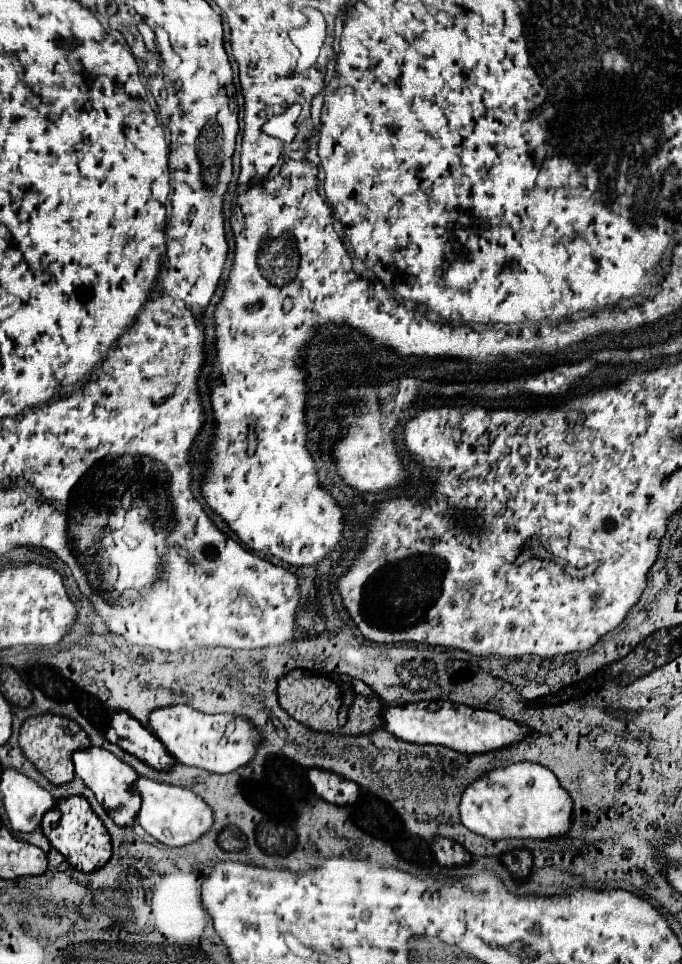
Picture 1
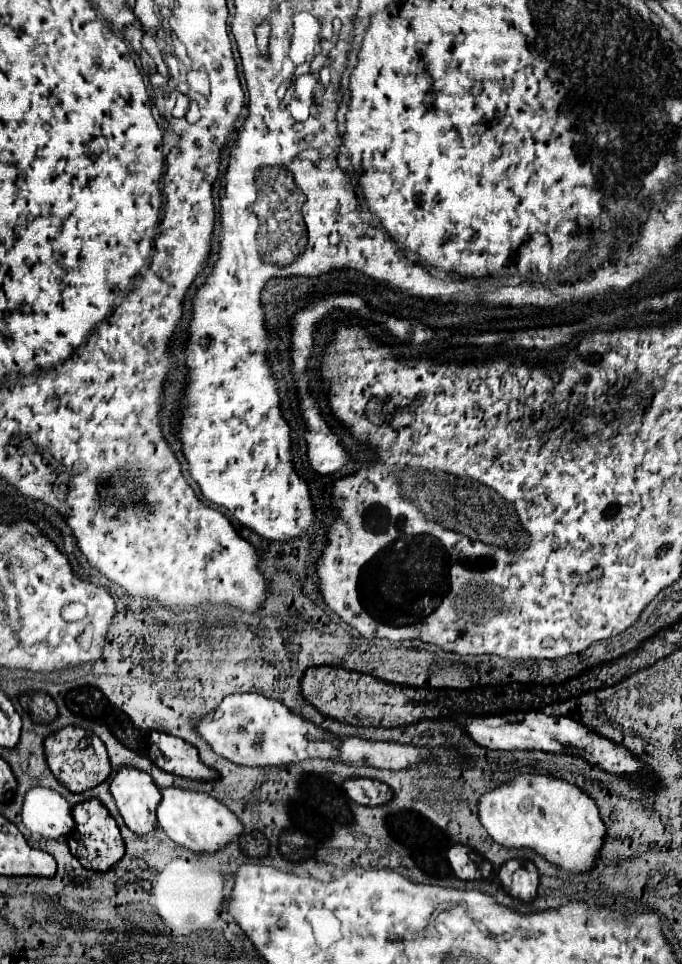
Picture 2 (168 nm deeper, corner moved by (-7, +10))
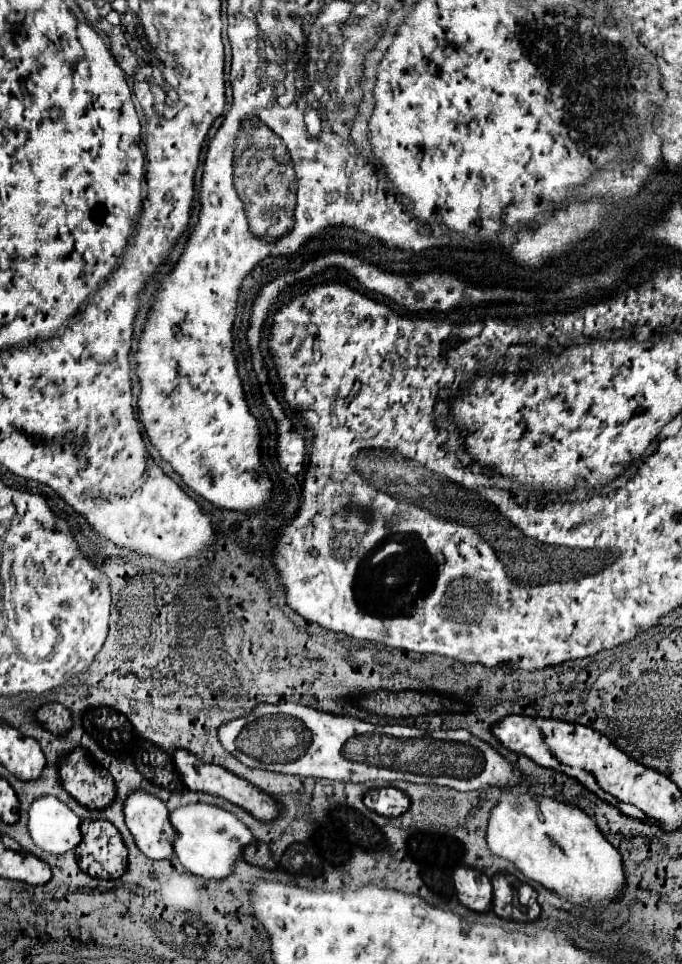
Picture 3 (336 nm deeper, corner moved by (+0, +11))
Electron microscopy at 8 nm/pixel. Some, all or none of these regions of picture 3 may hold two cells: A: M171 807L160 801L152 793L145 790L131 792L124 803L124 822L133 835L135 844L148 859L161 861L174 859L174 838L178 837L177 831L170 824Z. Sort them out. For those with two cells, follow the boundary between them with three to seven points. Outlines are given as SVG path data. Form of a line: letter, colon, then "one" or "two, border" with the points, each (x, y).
A: one

